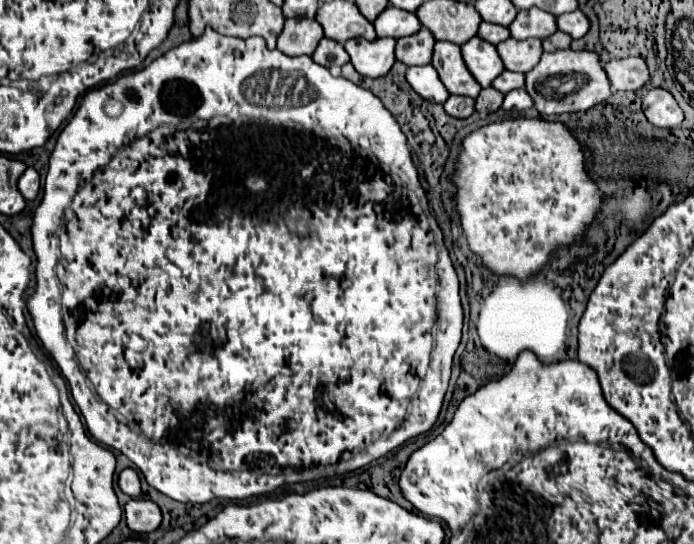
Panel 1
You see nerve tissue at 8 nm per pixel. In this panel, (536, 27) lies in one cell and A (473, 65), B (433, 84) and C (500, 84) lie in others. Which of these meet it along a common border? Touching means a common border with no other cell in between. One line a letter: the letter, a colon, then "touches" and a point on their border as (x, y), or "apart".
A: apart
B: apart
C: apart

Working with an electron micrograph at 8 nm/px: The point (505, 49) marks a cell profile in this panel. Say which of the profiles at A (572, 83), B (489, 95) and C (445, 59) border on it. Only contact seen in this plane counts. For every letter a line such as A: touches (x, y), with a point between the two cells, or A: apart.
A: touches (535, 64)
B: apart
C: apart

